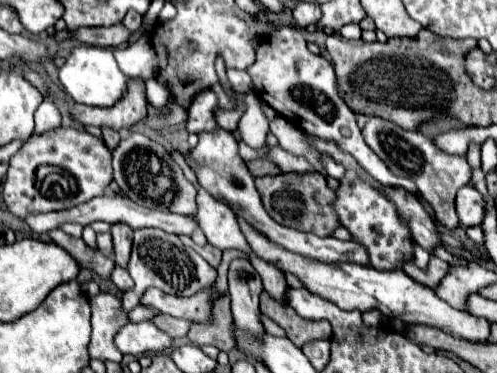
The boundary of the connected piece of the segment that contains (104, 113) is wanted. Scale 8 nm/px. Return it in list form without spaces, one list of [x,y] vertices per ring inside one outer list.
[[[128,78],[128,86],[118,104],[110,108],[94,108],[74,104],[72,116],[86,126],[110,126],[110,128],[132,128],[148,114],[146,110],[146,86],[142,78]]]

